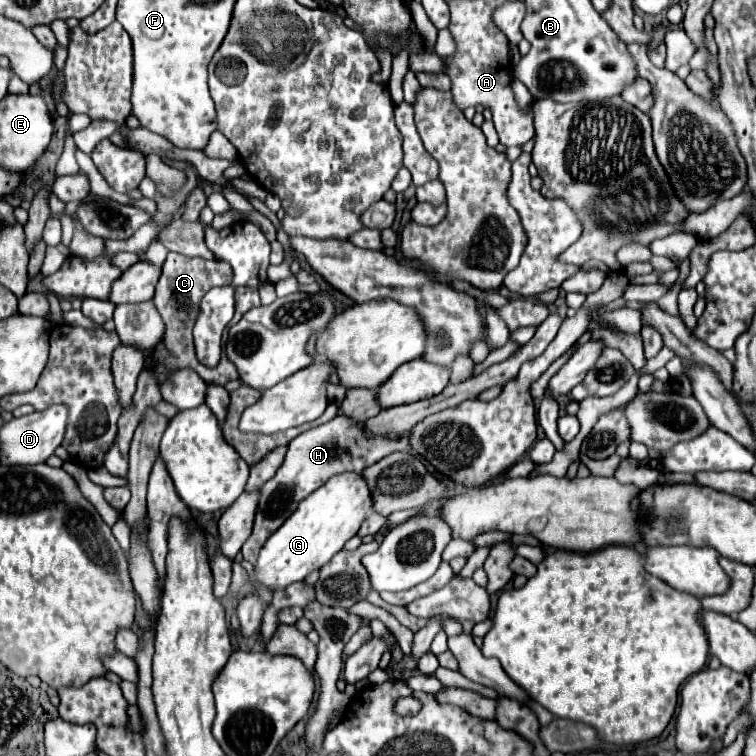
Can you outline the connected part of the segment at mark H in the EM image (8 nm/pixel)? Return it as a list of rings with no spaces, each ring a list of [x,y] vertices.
[[[339,414],[335,420],[321,424],[317,428],[311,428],[311,430],[303,432],[301,436],[297,436],[295,440],[291,440],[287,454],[285,454],[285,462],[281,464],[277,474],[261,488],[261,498],[259,498],[259,506],[257,506],[257,514],[255,514],[253,532],[241,548],[243,558],[249,560],[251,564],[255,564],[257,554],[259,554],[261,546],[265,544],[265,540],[295,512],[295,506],[301,500],[305,500],[311,492],[321,488],[331,476],[341,474],[341,472],[357,472],[359,474],[359,472],[363,472],[363,468],[375,464],[377,460],[385,458],[387,454],[393,454],[397,450],[409,450],[411,432],[413,430],[407,430],[397,438],[393,438],[389,434],[371,436],[365,420],[355,420],[347,414]]]

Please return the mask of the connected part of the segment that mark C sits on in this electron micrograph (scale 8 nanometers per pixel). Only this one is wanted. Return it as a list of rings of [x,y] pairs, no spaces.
[[[169,252],[167,260],[163,264],[163,274],[159,278],[159,288],[155,288],[155,308],[163,318],[165,324],[165,334],[161,342],[151,350],[151,372],[155,380],[161,384],[165,382],[173,372],[191,366],[205,382],[225,386],[231,380],[239,380],[239,372],[235,364],[227,358],[221,360],[217,368],[203,368],[195,360],[195,350],[193,350],[193,326],[199,316],[199,304],[201,298],[215,286],[227,286],[231,284],[231,266],[221,260],[203,260],[203,258],[187,258],[183,254]]]

